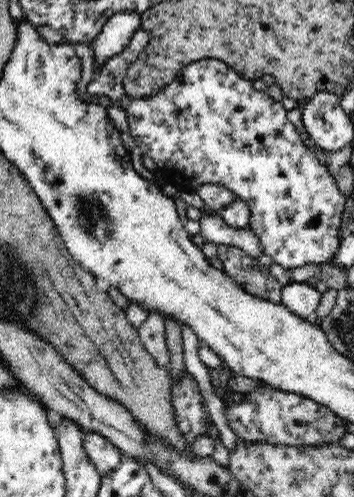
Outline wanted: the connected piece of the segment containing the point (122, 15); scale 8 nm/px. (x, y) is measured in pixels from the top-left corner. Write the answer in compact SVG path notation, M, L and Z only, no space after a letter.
M120 10L108 18L104 30L100 30L92 42L98 66L105 64L110 57L116 57L128 48L133 34L141 29L141 12L138 10Z

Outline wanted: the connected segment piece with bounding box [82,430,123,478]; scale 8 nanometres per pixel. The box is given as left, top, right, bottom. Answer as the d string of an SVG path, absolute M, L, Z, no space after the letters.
M92 430L84 431L82 448L86 449L86 456L94 463L94 468L100 474L100 478L117 469L120 458L123 456L121 450L114 446L114 443Z

